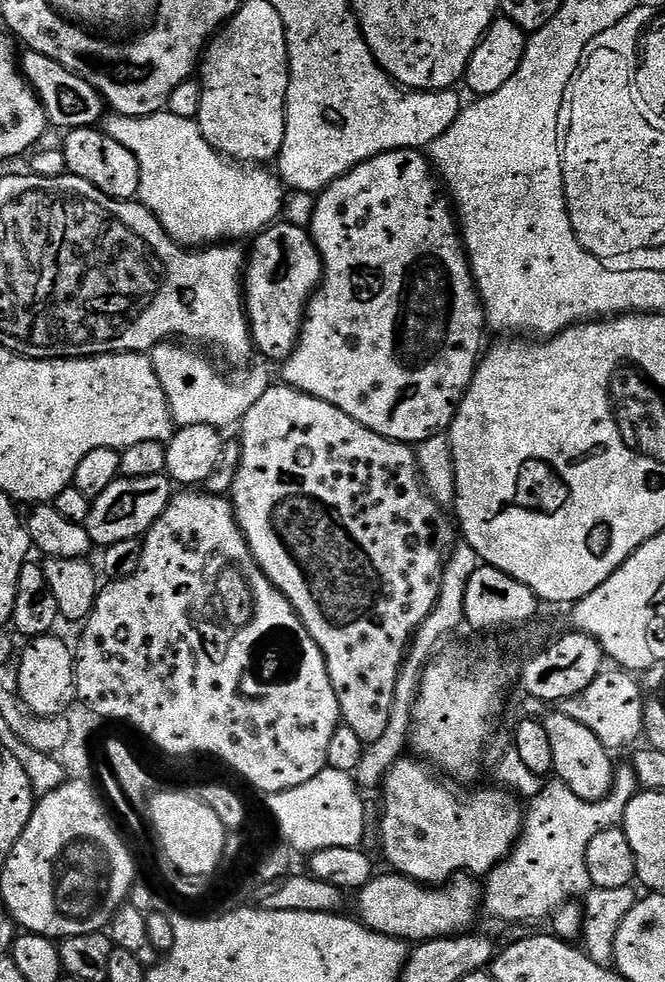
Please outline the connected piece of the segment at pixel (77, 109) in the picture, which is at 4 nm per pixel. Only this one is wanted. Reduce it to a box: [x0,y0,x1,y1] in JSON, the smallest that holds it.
[18,50,105,129]

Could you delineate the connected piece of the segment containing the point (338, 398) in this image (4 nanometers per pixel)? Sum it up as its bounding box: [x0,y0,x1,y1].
[283,148,486,446]

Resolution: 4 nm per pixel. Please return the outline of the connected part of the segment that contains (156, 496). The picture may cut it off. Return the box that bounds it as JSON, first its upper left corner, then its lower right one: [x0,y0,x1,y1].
[86,475,174,546]

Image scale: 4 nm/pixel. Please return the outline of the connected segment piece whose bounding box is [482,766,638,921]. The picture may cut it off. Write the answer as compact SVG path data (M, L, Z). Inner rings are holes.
M617 767L610 794L598 802L586 802L570 790L561 780L549 779L540 794L530 800L524 814L524 827L508 856L492 869L482 884L482 908L496 920L544 920L546 921L565 904L587 895L592 883L586 871L586 846L602 830L623 825L626 806L638 794L636 769Z

